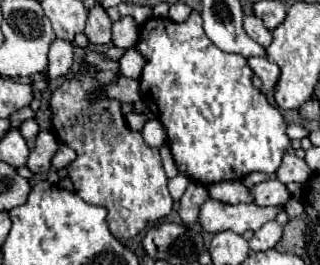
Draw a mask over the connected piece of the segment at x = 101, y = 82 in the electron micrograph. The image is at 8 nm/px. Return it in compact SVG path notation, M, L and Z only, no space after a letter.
M87 53L85 61L91 65L91 69L87 71L87 75L77 73L71 81L65 81L51 99L51 123L53 123L53 133L57 135L57 139L69 147L73 147L77 151L77 159L67 167L69 177L75 185L75 193L85 201L85 203L93 203L93 205L101 205L105 209L109 209L107 215L107 223L109 229L113 233L113 237L117 239L131 239L135 235L139 235L149 223L155 223L163 217L167 217L171 213L171 205L173 199L167 191L167 177L163 173L161 167L161 157L157 149L149 149L143 141L141 141L141 133L133 133L129 131L125 117L121 113L121 103L113 101L113 99L105 99L99 97L97 101L87 101L87 97L91 93L99 93L99 89L103 89L109 81L113 81L113 77L119 73L119 63L117 61L107 61L101 53Z

